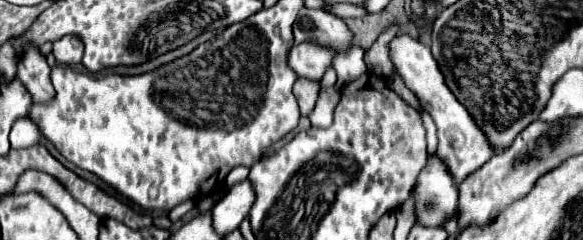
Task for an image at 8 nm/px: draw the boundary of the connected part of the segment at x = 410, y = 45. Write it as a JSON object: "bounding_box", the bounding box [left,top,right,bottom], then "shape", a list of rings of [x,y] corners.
{"bounding_box":[389,35,501,185],"shape":[[[397,35],[389,43],[389,51],[395,63],[395,71],[403,77],[405,85],[419,97],[421,105],[437,125],[437,135],[439,135],[437,157],[441,157],[441,161],[449,169],[451,177],[455,179],[455,185],[459,185],[469,173],[475,173],[477,169],[481,169],[481,165],[485,165],[489,157],[501,153],[501,149],[495,149],[493,145],[489,145],[489,139],[485,139],[485,133],[475,125],[473,117],[469,117],[469,111],[457,101],[457,97],[453,97],[449,87],[445,85],[443,75],[429,51],[429,45],[417,39],[411,39],[409,35]]]}

